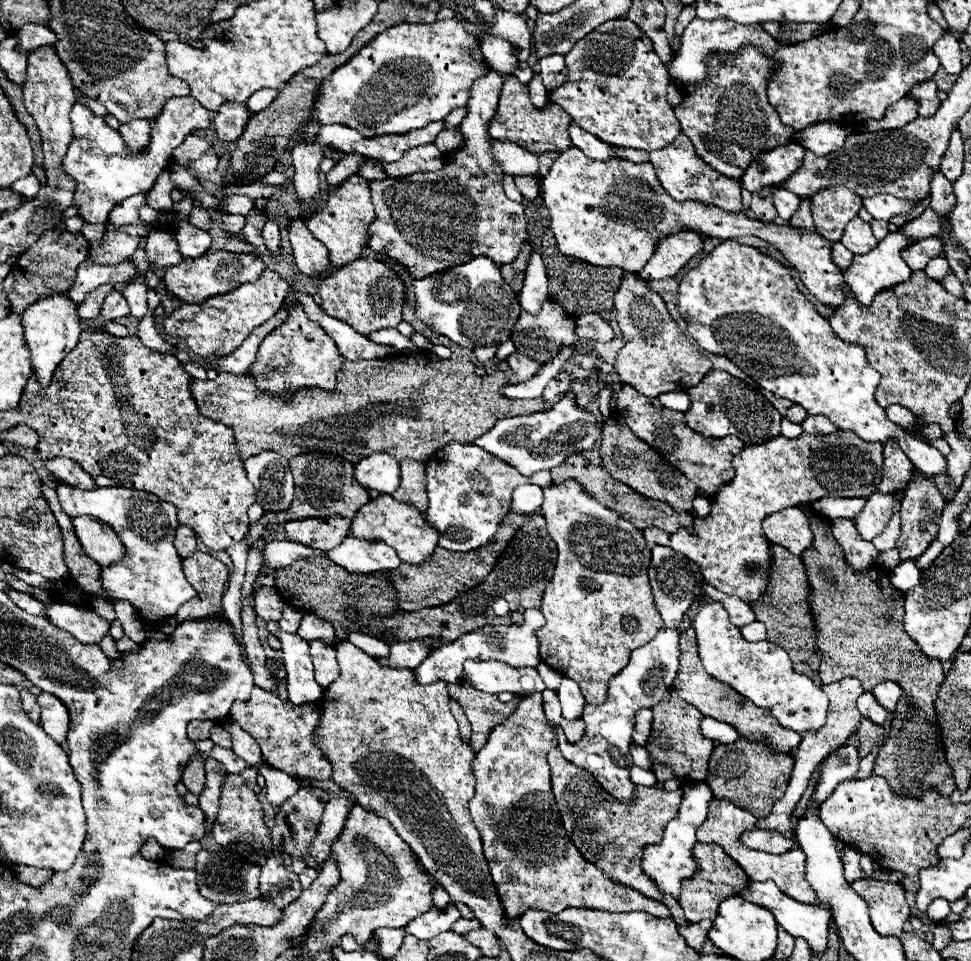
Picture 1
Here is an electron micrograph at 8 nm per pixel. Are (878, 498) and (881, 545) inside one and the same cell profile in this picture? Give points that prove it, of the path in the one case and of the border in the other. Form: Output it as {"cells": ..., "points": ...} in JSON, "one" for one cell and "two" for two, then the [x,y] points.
{"cells":"two","points":[[872,542],[892,520],[895,506],[900,503]]}

